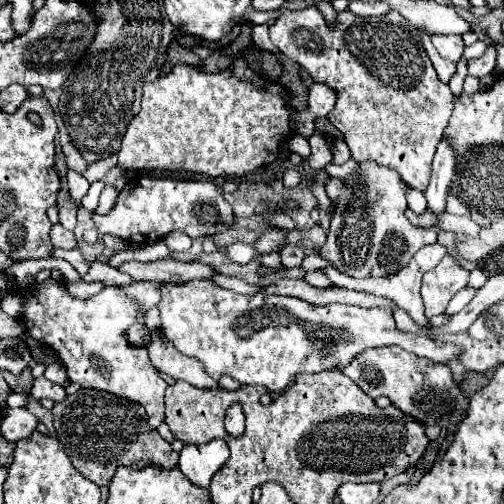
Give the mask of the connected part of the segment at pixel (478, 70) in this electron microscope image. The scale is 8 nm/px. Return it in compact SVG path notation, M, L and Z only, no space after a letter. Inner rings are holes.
M490 45L486 55L468 61L468 75L482 79L484 75L490 75L494 71L494 67L496 67L496 49Z

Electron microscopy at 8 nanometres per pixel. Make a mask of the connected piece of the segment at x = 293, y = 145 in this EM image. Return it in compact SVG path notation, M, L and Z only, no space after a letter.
M300 134L294 135L292 139L287 141L288 148L291 152L294 152L301 157L308 158L311 153L311 149L308 140Z

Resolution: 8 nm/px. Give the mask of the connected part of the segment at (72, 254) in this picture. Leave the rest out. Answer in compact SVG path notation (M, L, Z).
M54 249L54 251L52 251L52 257L68 261L80 275L86 275L86 273L88 273L88 263L86 263L86 259L84 259L84 255L82 255L80 249L70 249L70 251Z

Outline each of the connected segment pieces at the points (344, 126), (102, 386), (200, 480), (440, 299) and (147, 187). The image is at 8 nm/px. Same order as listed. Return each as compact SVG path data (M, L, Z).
M310 5L298 11L282 9L282 15L270 25L270 39L286 57L304 67L314 81L324 81L338 93L336 107L328 113L328 119L342 131L358 163L374 161L382 167L390 167L398 171L410 187L426 191L432 177L432 159L452 113L452 91L438 79L420 43L420 33L410 23L404 23L394 11L384 17L368 19L344 11L336 19L336 27L328 27L320 11Z
M52 277L34 281L28 287L16 287L16 293L24 297L24 327L36 341L46 343L56 351L72 383L142 403L152 429L164 421L166 383L158 377L146 349L126 341L126 327L134 323L138 313L134 299L126 297L118 287L106 287L92 299L78 299L68 293L66 283Z
M210 441L206 445L184 445L180 451L180 471L200 487L208 487L212 475L228 461L230 449L224 441Z
M446 257L432 271L428 271L422 279L422 299L426 307L426 317L432 319L442 315L450 303L450 299L468 285L470 271L464 269L458 259Z
M134 177L120 191L114 209L106 215L92 213L96 229L104 235L116 235L128 243L148 245L156 243L172 231L184 231L192 239L206 239L234 227L232 205L224 199L222 189L212 181L176 181L176 179L154 179Z

